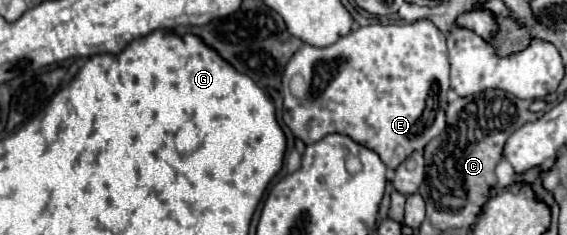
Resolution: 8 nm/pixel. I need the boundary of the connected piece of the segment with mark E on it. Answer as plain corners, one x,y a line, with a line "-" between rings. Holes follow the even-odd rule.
420,19
406,25
366,25
348,33
346,37
340,37
336,43
324,49
304,45
290,57
282,75
282,119
306,145
312,145
330,133
342,133
378,153
388,169
396,169
410,153
422,151
434,137
444,131
446,121
442,103
446,103
450,89
448,71
450,65
446,57
446,37
430,19
-
292,75
300,75
308,85
304,97
292,95

